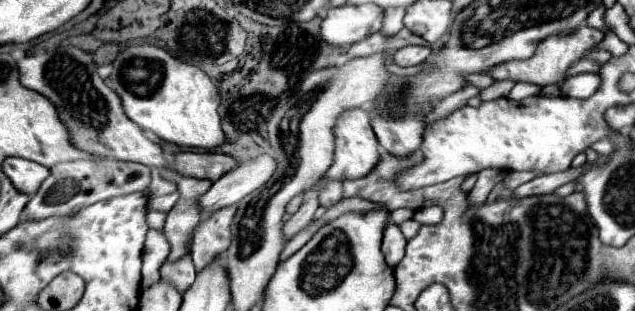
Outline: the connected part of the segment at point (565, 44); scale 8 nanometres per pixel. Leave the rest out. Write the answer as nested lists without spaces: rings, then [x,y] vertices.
[[[580,26],[580,30],[572,30],[572,34],[560,34],[560,36],[552,36],[552,38],[544,38],[544,42],[540,42],[540,46],[536,46],[536,54],[524,62],[506,62],[500,66],[494,66],[488,76],[492,76],[494,80],[506,80],[512,78],[516,82],[532,82],[538,86],[546,86],[546,84],[562,84],[564,80],[564,72],[582,58],[582,54],[586,50],[590,50],[592,46],[596,46],[600,40],[604,38],[602,30],[590,28],[590,26]]]

